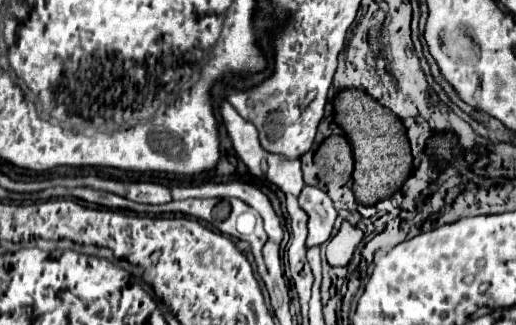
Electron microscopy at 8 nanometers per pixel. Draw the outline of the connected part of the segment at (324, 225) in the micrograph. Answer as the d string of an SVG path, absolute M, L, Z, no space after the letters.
M305 186L299 194L299 204L309 214L307 248L323 244L331 236L333 222L337 218L331 198L317 186Z

